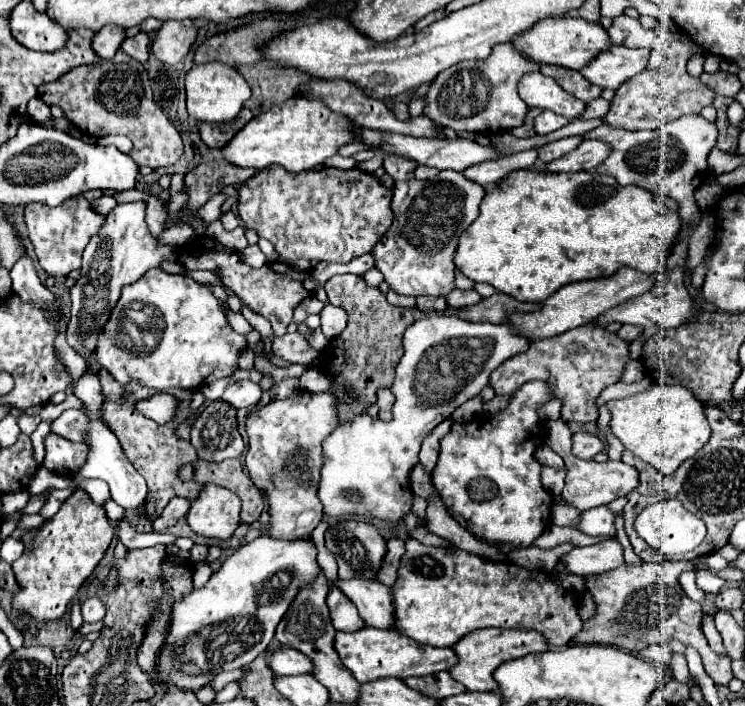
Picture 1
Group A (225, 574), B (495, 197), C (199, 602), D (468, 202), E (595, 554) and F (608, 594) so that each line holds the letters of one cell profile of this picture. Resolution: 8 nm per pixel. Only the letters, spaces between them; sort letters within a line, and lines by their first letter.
A C
B
D
E
F

